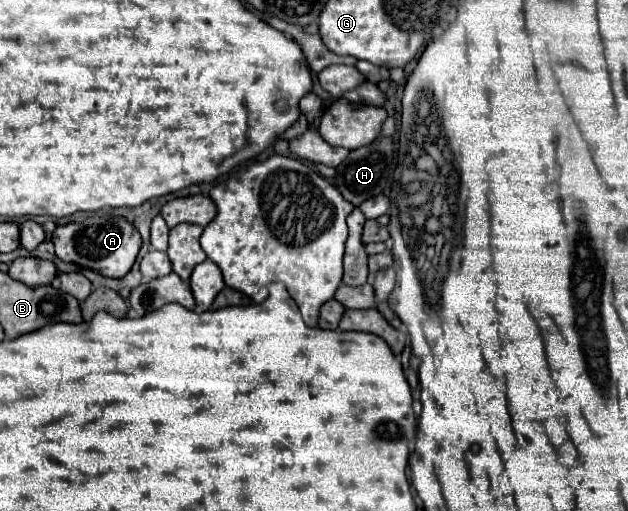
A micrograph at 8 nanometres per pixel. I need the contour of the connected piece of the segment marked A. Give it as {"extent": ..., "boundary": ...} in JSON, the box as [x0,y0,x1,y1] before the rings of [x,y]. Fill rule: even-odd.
{"extent":[52,215,142,279],"boundary":[[[116,215],[88,217],[84,223],[60,225],[60,227],[56,227],[56,231],[52,235],[52,243],[56,247],[56,255],[62,261],[76,263],[84,269],[92,269],[92,271],[96,271],[104,277],[112,277],[112,279],[120,279],[132,269],[136,255],[142,247],[138,229],[132,223],[128,223],[124,217],[116,217]]]}

